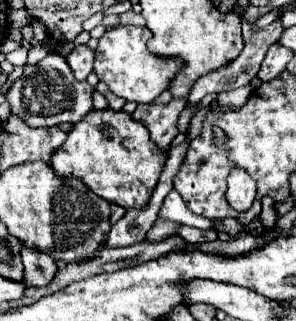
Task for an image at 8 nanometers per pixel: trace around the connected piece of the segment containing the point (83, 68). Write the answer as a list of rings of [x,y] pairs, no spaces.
[[[77,45],[69,55],[67,63],[73,69],[77,81],[85,81],[87,75],[93,71],[93,49],[89,45]]]

